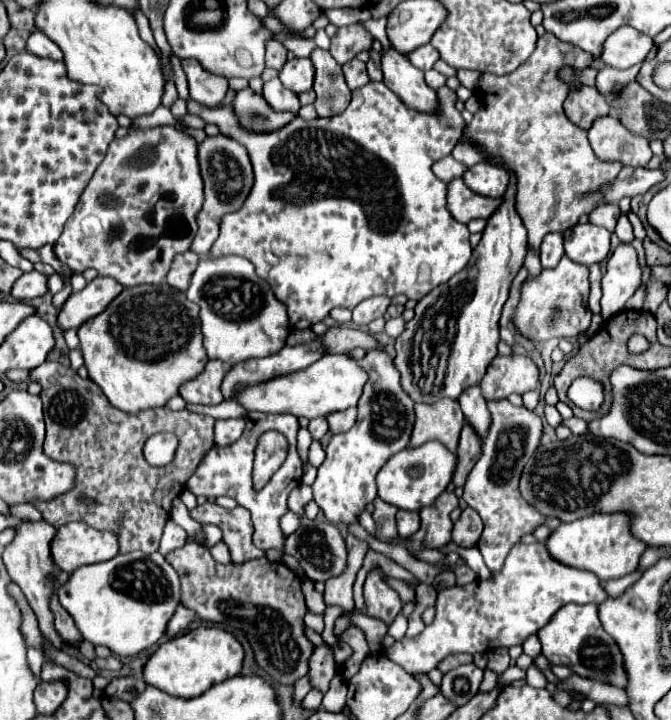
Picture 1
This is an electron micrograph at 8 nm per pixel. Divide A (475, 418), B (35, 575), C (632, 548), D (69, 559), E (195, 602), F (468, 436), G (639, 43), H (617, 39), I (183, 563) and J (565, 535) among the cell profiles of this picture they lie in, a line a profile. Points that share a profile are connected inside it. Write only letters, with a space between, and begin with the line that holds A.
A
B
C J
D
E I
F
G H

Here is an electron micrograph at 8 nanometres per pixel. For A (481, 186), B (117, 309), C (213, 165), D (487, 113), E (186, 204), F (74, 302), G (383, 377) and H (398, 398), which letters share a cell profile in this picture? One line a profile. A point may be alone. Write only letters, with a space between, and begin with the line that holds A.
A
B
C
D
E
F
G H

